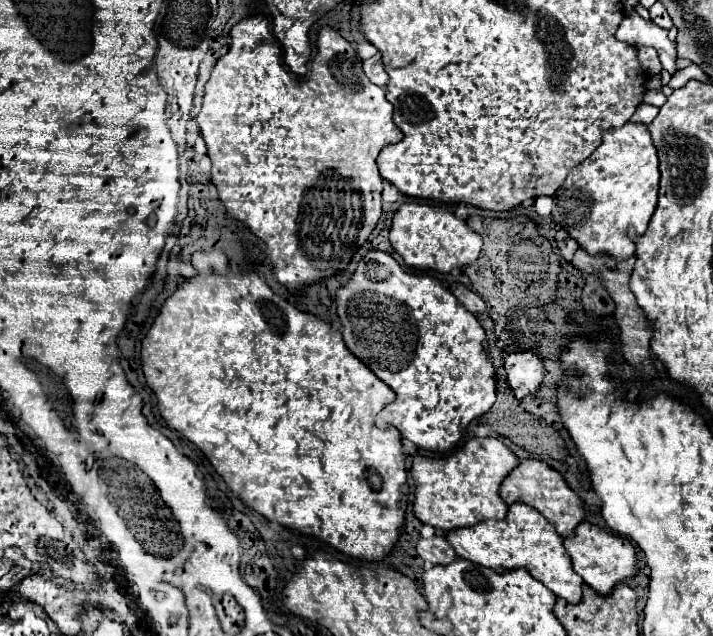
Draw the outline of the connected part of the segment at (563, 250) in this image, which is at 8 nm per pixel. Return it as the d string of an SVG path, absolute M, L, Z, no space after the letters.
M562 230L554 236L554 242L556 242L556 246L558 246L558 250L560 250L560 256L564 258L564 262L572 262L572 256L574 256L574 252L576 252L576 244L572 242L572 238L568 238Z

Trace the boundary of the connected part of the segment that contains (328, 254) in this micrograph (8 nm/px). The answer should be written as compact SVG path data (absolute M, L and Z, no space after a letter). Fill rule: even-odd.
M254 16L254 18L246 18L246 20L238 22L230 34L230 50L216 62L216 66L212 70L212 76L206 84L202 110L196 120L200 124L200 132L206 142L206 148L208 148L208 158L212 162L212 180L210 182L216 186L218 198L222 200L226 212L234 220L244 222L250 228L250 232L256 234L266 244L268 258L272 260L278 282L282 286L286 286L290 294L298 296L298 294L302 294L304 286L312 286L324 278L344 272L348 268L352 256L356 254L356 250L364 242L368 242L372 230L376 228L376 224L382 216L382 178L376 168L376 158L384 146L400 142L404 138L404 134L392 122L392 104L386 100L386 90L372 84L366 78L366 74L362 70L362 60L356 56L356 50L338 32L334 32L328 26L324 26L320 30L318 52L310 64L306 82L296 82L296 76L286 68L280 52L274 50L274 44L276 44L274 34L270 34L268 20L264 16Z

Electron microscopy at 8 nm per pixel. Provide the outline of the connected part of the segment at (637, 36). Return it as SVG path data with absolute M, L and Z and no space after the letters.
M628 12L616 32L616 38L622 42L628 42L630 46L652 46L656 48L662 68L673 75L678 66L676 66L676 46L674 42L668 40L668 30L656 26L650 20L644 20L636 12Z

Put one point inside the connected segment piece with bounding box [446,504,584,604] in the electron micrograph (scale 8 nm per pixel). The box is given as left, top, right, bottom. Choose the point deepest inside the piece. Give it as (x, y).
(524, 540)

